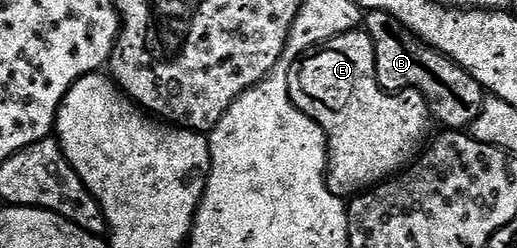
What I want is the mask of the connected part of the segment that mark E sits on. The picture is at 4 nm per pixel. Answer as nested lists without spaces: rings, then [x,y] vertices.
[[[364,31],[356,33],[344,33],[335,39],[326,41],[324,45],[304,54],[296,62],[295,68],[289,74],[289,94],[295,103],[295,107],[299,111],[303,111],[311,118],[314,123],[319,126],[325,133],[325,140],[329,146],[329,160],[325,171],[325,182],[327,187],[335,194],[336,197],[342,199],[352,199],[370,189],[374,185],[380,185],[382,181],[389,180],[398,171],[404,170],[426,148],[427,142],[430,140],[429,121],[431,122],[431,114],[429,112],[429,104],[423,94],[417,89],[403,89],[400,93],[386,93],[377,81],[377,68],[375,67],[375,47],[369,34]]]

